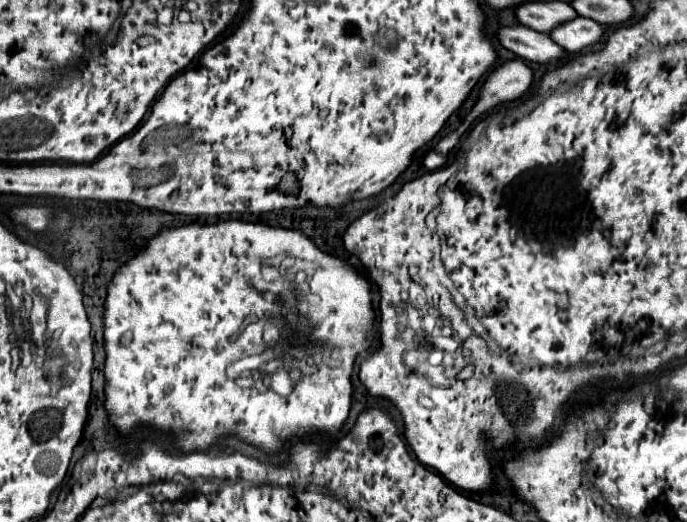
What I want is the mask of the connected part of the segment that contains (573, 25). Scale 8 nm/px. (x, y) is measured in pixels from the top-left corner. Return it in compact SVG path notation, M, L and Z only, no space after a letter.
M577 17L565 25L555 27L555 31L551 31L549 35L569 53L581 53L583 49L597 45L603 33L605 27L601 23L595 23L593 19L587 17Z

